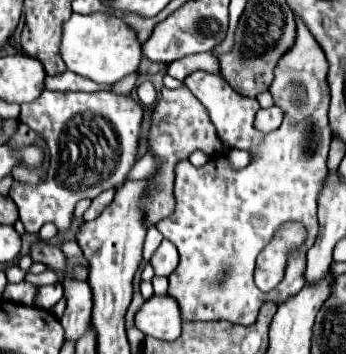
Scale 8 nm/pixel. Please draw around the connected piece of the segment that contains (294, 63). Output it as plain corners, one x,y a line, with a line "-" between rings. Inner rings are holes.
298,19
298,39
294,47
278,61
274,69
274,83
270,85
270,93
274,103
284,109
284,123
278,131
270,135
260,135
260,147
254,147
254,157
248,167
238,173
232,173
228,159
222,155
214,155
208,159
204,167
194,167
190,161
180,161
174,169
174,213
156,223
156,229
176,245
180,253
180,263
174,273
168,277
170,287
168,295
174,297
180,305
182,317
186,321
230,321
240,325
252,325
258,317
260,307
266,301
274,301
276,305
288,301
304,287
304,269
306,269
306,251
314,245
320,223
318,223
318,195
326,183
326,159
330,151
330,125
328,125
328,105
330,105
330,87
326,81
328,61
322,47
316,43
308,27
-
290,221
298,221
306,227
306,241
290,251
286,273
282,283
270,291
262,293
252,279
254,263
258,253
274,239
276,231

